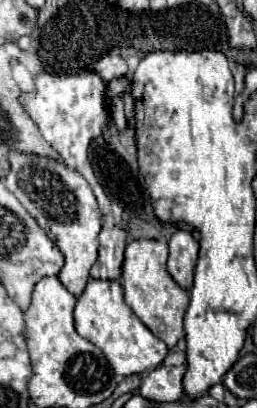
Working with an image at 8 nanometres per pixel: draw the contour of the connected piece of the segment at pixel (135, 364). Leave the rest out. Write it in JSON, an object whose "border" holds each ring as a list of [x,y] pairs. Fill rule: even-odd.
{"border":[[[90,279],[84,293],[78,297],[74,309],[76,331],[102,349],[114,373],[120,377],[144,373],[156,369],[164,363],[168,347],[164,341],[152,335],[152,331],[134,315],[134,311],[124,301],[124,291],[120,281],[96,281]]]}

